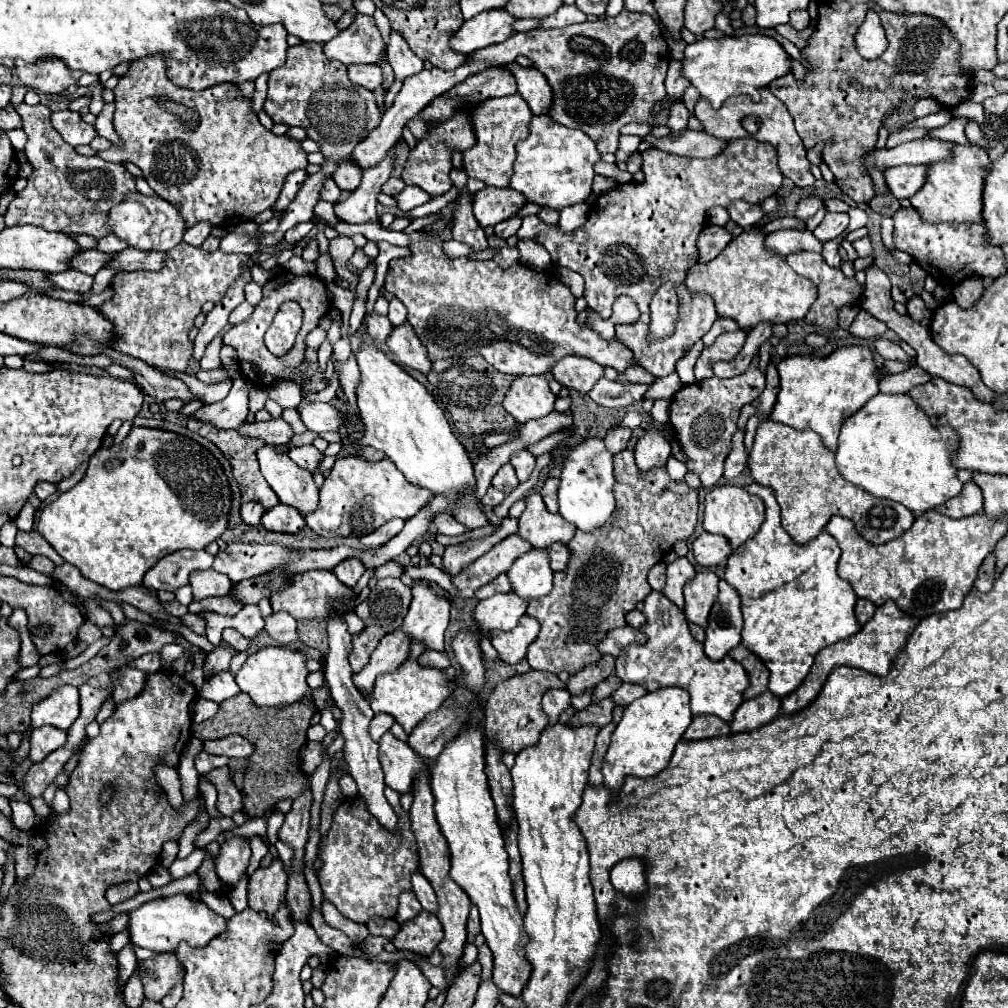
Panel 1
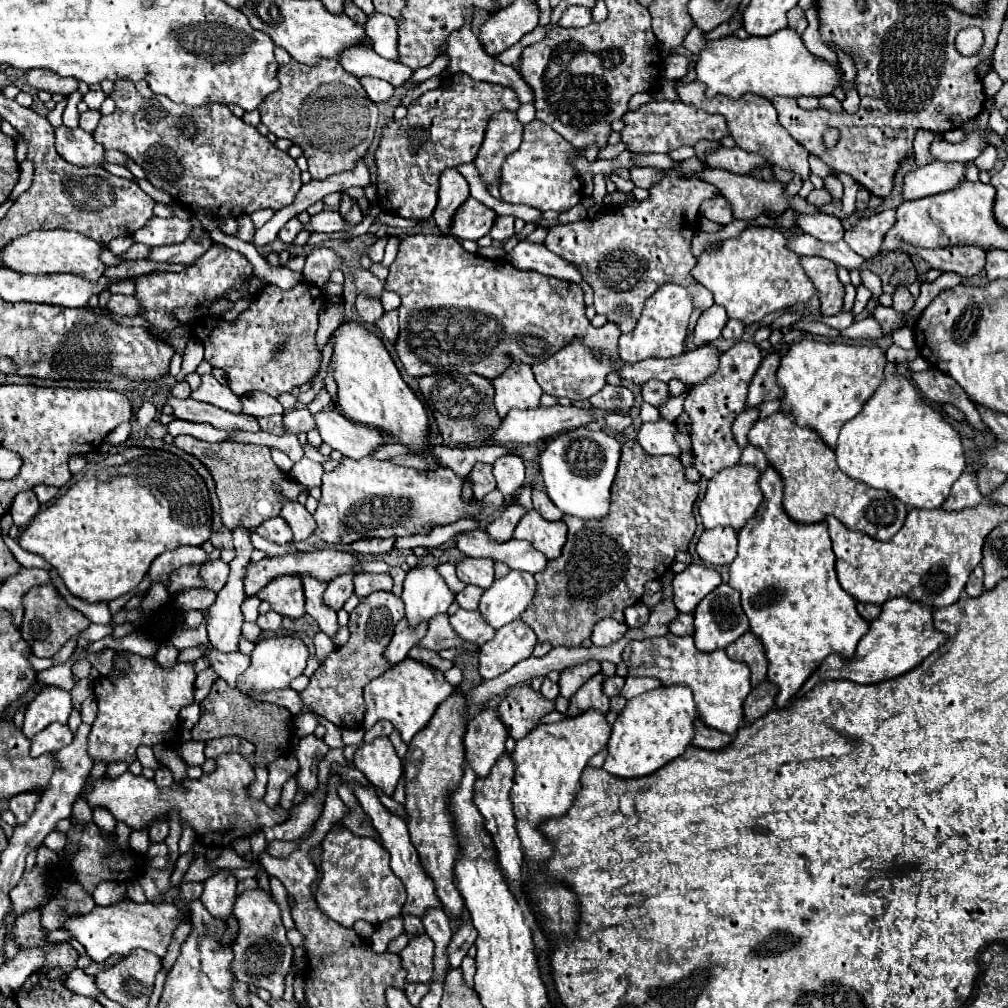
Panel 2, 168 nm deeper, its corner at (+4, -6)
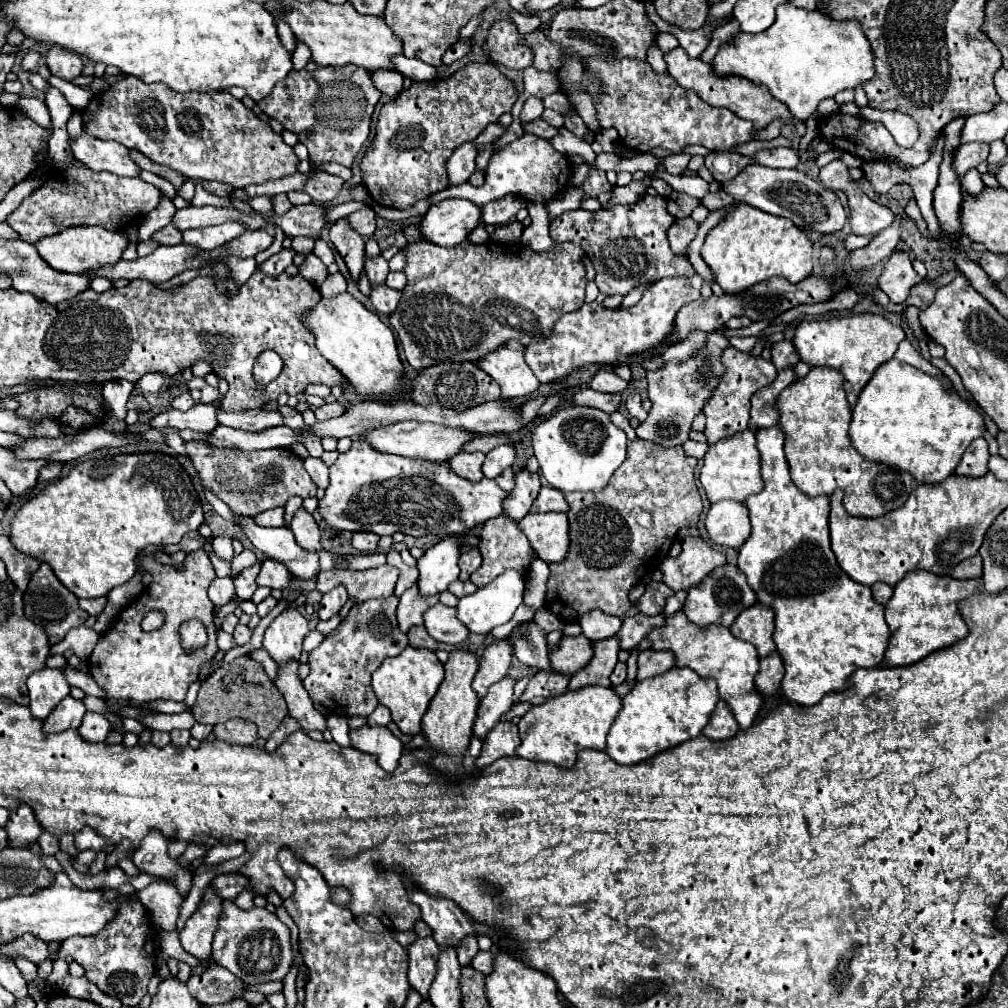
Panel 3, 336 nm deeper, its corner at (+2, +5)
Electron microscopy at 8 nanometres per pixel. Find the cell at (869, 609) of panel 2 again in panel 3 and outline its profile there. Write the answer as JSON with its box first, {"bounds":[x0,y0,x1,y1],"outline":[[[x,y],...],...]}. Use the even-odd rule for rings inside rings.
{"bounds":[872,582,892,604],"outline":[[[884,582],[882,584],[874,584],[872,586],[872,596],[874,596],[874,600],[878,604],[886,604],[890,600],[890,596],[892,596],[892,588],[886,586]]]}

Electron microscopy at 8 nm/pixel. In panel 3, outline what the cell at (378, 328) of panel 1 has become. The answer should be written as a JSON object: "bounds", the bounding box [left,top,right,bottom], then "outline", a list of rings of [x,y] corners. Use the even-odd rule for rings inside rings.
{"bounds":[366,256,388,286],"outline":[[[382,256],[374,260],[366,260],[366,274],[368,274],[370,286],[382,286],[388,276],[388,262]]]}

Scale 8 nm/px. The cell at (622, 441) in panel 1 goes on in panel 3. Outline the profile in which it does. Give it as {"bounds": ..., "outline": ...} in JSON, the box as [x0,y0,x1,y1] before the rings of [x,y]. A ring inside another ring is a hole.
{"bounds":[624,394,648,422],"outline":[[[630,394],[630,396],[626,398],[624,406],[626,406],[628,414],[630,414],[630,416],[634,416],[634,418],[638,418],[640,422],[648,416],[648,414],[642,410],[642,404],[640,404],[640,394]]]}

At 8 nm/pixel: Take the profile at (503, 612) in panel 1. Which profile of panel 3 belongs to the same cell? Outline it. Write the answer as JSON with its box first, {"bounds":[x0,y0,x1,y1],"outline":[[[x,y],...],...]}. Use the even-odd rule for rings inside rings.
{"bounds":[424,602,470,644],"outline":[[[440,602],[430,610],[426,610],[424,626],[434,640],[446,644],[460,644],[470,634],[470,630],[458,620],[456,608],[448,608]]]}

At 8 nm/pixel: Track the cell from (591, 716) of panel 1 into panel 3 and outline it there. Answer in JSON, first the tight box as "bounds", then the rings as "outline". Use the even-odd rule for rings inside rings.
{"bounds":[568,638,618,690],"outline":[[[606,638],[602,642],[594,644],[594,658],[590,660],[590,664],[582,670],[578,670],[578,674],[574,674],[570,678],[568,690],[580,690],[584,686],[604,686],[610,688],[610,674],[618,662],[618,638]]]}

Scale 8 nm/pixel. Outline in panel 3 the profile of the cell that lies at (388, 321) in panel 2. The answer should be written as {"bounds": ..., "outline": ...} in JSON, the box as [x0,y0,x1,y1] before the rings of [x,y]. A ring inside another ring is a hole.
{"bounds":[370,284,400,316],"outline":[[[386,284],[384,286],[376,286],[372,292],[370,292],[370,302],[374,306],[376,312],[388,316],[396,310],[398,306],[398,300],[400,300],[400,292],[398,290],[390,290]]]}

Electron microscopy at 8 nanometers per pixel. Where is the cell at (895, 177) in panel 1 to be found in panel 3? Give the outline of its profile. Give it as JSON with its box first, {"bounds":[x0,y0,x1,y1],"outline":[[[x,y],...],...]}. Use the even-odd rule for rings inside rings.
{"bounds":[952,144,988,178],"outline":[[[962,144],[952,154],[952,168],[962,178],[970,168],[976,168],[980,162],[988,158],[988,144]]]}

